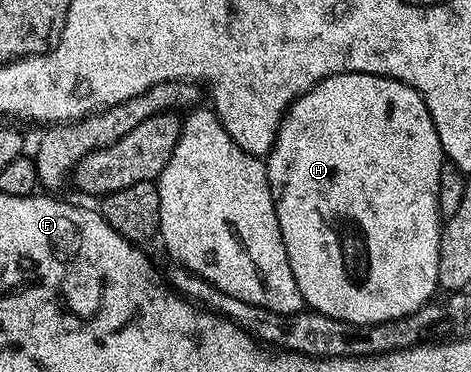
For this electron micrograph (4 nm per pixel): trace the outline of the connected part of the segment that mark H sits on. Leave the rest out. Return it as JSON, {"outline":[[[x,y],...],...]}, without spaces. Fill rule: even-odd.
{"outline":[[[337,73],[325,77],[307,93],[299,95],[282,116],[274,146],[265,158],[266,174],[276,207],[276,219],[280,219],[280,235],[284,239],[284,251],[288,251],[288,267],[292,267],[292,279],[300,287],[303,302],[313,312],[323,313],[332,319],[340,319],[349,325],[375,325],[395,321],[415,313],[420,307],[431,304],[438,284],[438,260],[442,242],[443,218],[438,216],[436,191],[440,187],[440,171],[444,154],[440,135],[432,123],[432,115],[424,99],[412,87],[391,77],[371,73]]]}

